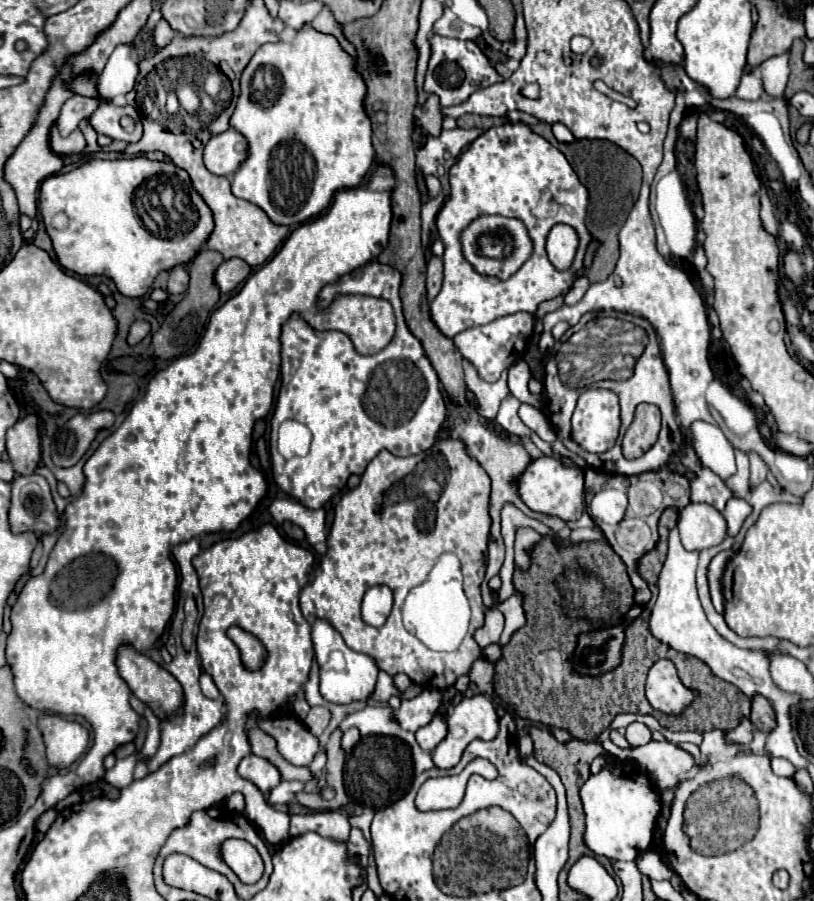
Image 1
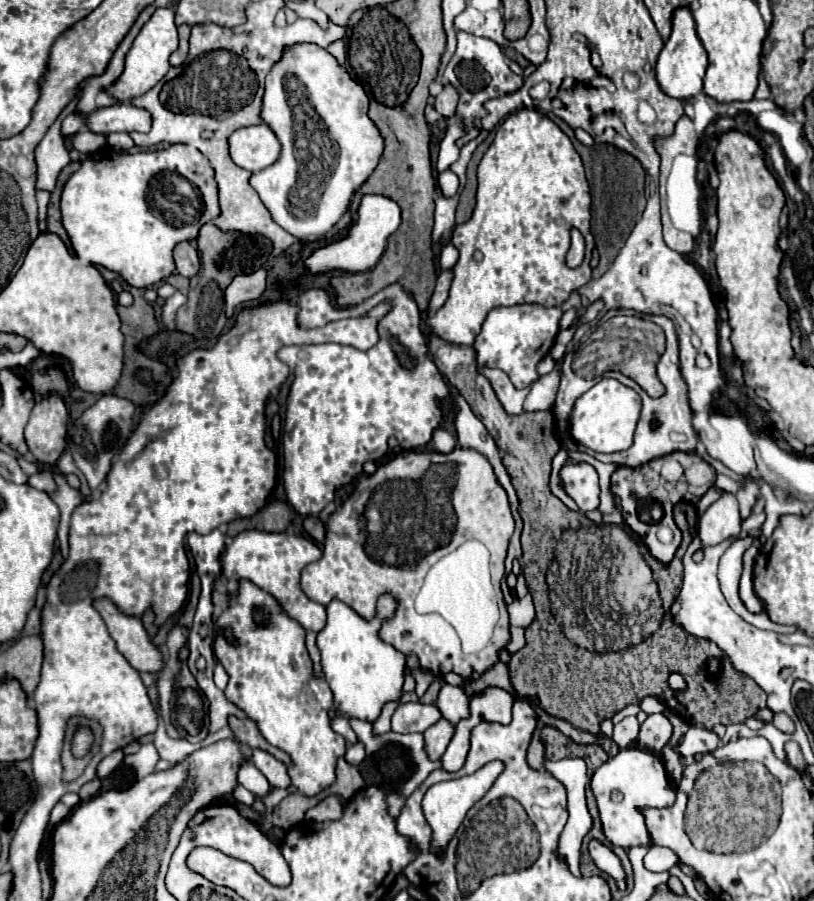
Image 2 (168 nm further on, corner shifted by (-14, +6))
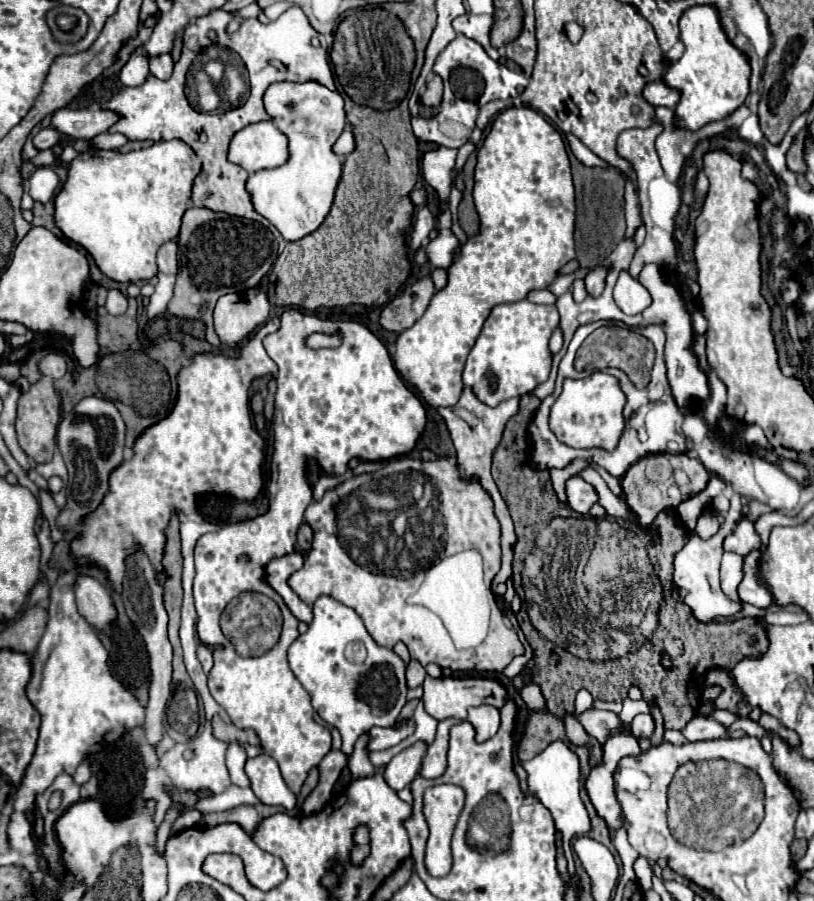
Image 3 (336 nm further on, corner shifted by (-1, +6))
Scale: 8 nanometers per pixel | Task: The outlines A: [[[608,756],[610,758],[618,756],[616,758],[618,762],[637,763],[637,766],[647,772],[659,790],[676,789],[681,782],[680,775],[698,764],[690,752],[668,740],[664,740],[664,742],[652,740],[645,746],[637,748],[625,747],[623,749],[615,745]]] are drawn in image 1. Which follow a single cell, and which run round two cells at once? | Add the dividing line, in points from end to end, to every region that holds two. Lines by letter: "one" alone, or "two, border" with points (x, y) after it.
A: one

